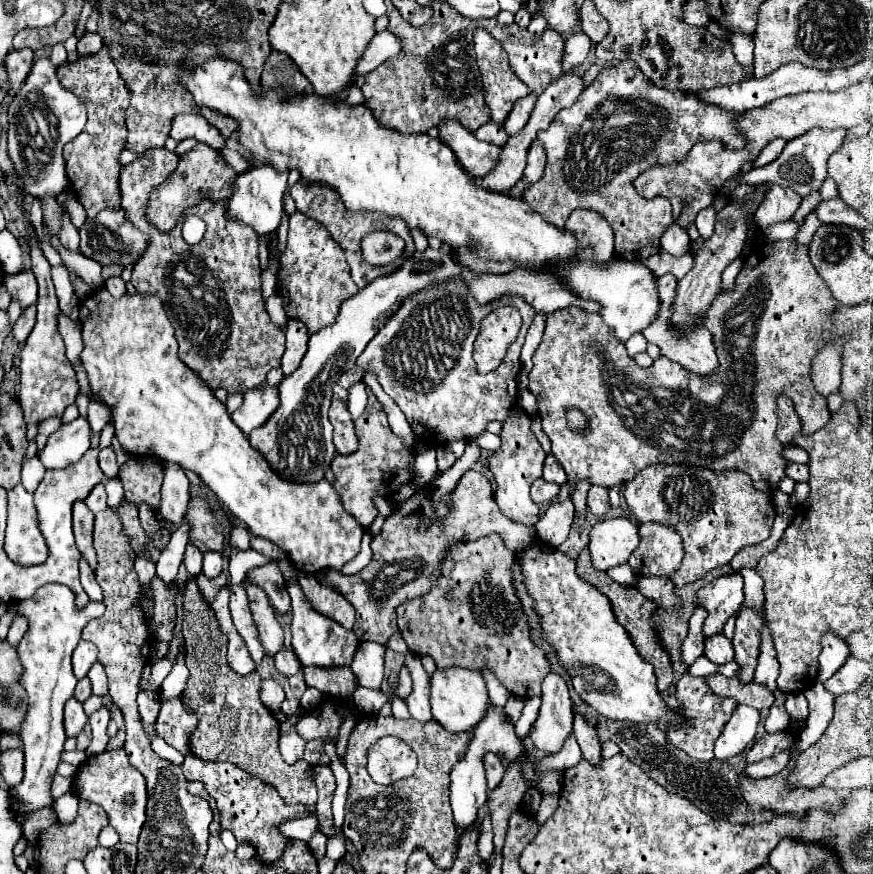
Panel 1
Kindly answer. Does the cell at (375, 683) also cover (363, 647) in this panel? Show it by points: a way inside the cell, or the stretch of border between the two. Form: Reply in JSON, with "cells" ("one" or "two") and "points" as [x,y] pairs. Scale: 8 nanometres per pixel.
{"cells":"one","points":[[370,662]]}

